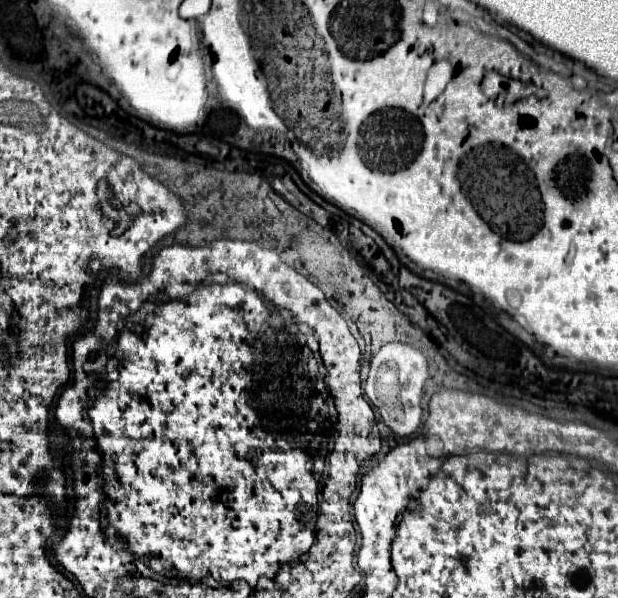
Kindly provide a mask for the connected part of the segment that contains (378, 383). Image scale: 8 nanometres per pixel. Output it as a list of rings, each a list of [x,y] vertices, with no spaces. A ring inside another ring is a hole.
[[[386,343],[370,361],[366,397],[378,409],[382,423],[400,439],[414,435],[422,421],[422,389],[428,379],[428,363],[420,349],[406,343]]]

